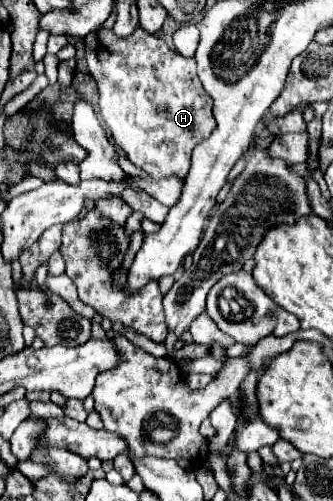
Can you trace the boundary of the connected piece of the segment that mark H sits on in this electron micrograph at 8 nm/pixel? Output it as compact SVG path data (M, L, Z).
M100 27L84 37L86 45L86 61L88 71L98 83L100 91L100 117L112 133L112 139L126 151L128 159L144 169L152 179L164 177L180 177L184 179L190 169L190 155L192 149L204 141L216 127L212 115L212 97L200 85L196 73L196 59L182 57L176 49L168 47L156 35L146 31L134 31L128 37L118 37L112 29Z

